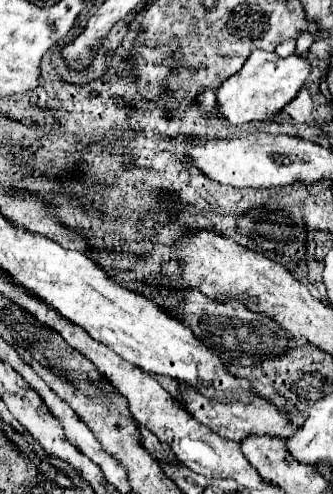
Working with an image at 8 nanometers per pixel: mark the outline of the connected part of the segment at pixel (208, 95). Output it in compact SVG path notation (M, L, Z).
M206 89L203 93L201 104L206 116L214 113L216 106L216 94L212 89Z

